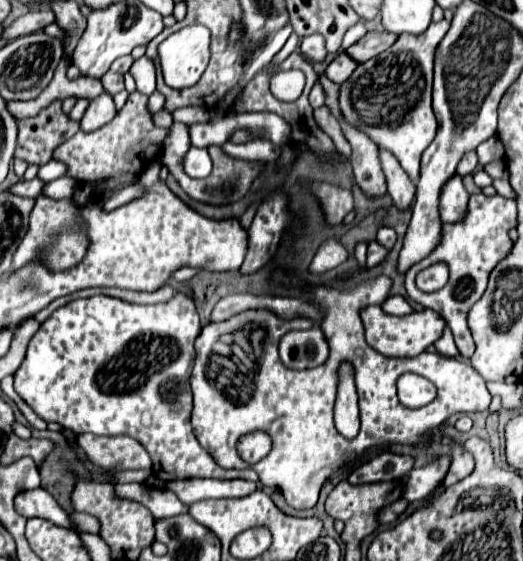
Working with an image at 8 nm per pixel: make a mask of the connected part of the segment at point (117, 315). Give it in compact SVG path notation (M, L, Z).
M175 294L169 302L163 304L151 304L151 306L141 306L141 304L129 304L123 302L119 298L109 298L109 296L91 296L91 298L81 298L81 300L73 300L67 306L57 308L35 332L35 336L31 338L29 346L27 346L27 356L23 360L23 364L17 370L17 394L45 420L45 422L59 422L65 430L71 430L75 436L83 434L83 432L93 432L97 436L117 436L117 434L127 434L133 436L135 440L139 440L151 460L153 460L153 474L163 480L163 482L171 482L171 480L183 480L183 478L219 478L219 480L231 480L231 478L241 478L241 480L253 480L257 482L257 474L255 470L247 468L247 470L223 470L215 464L215 460L207 454L207 450L203 450L193 434L191 428L191 408L193 408L193 396L191 396L191 386L189 386L189 378L191 378L191 368L193 368L193 358L195 358L195 350L193 350L193 342L199 336L199 316L195 310L195 304L189 296L185 294Z

